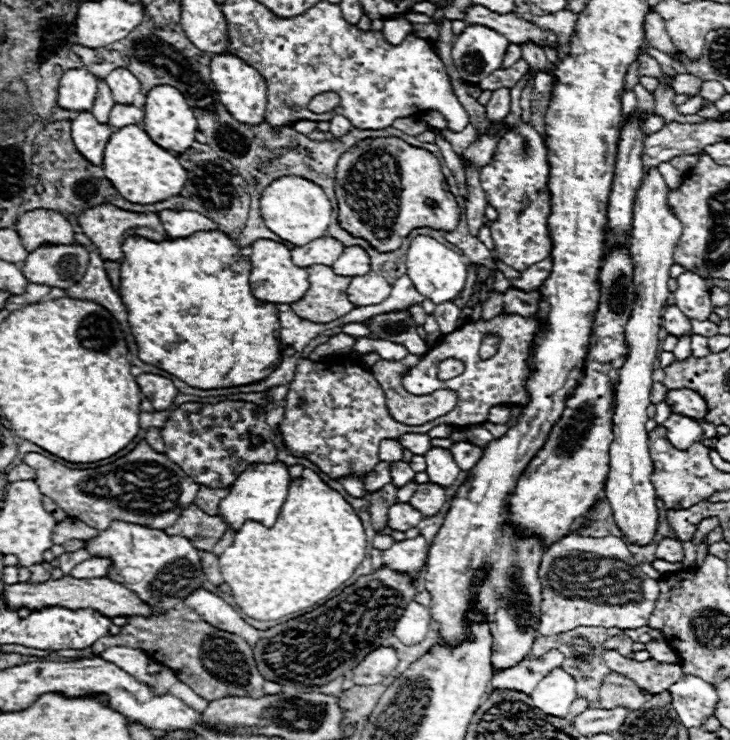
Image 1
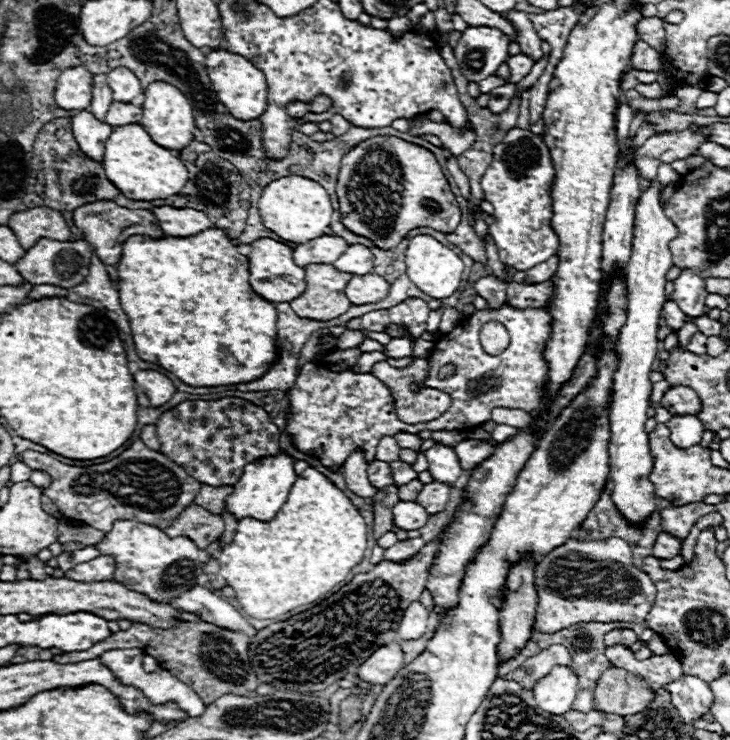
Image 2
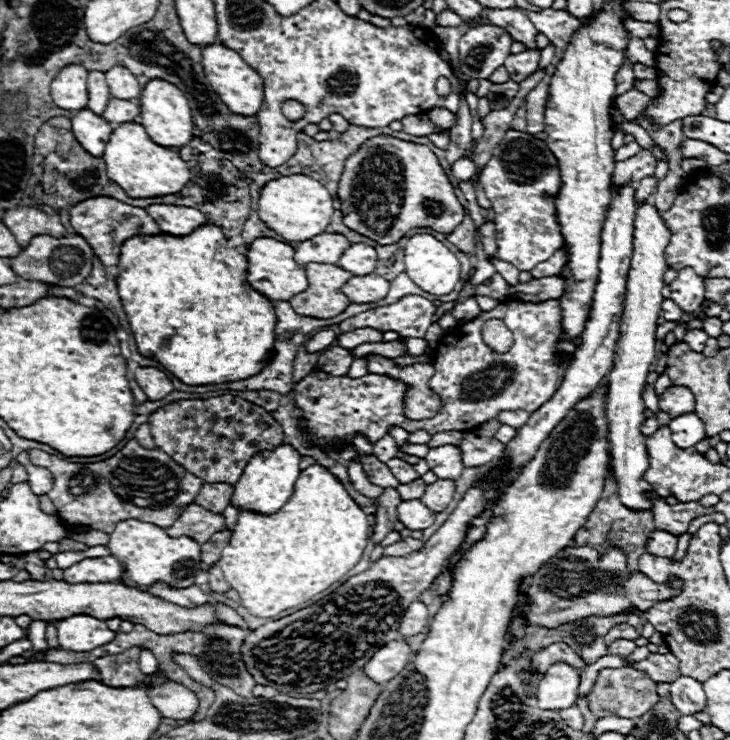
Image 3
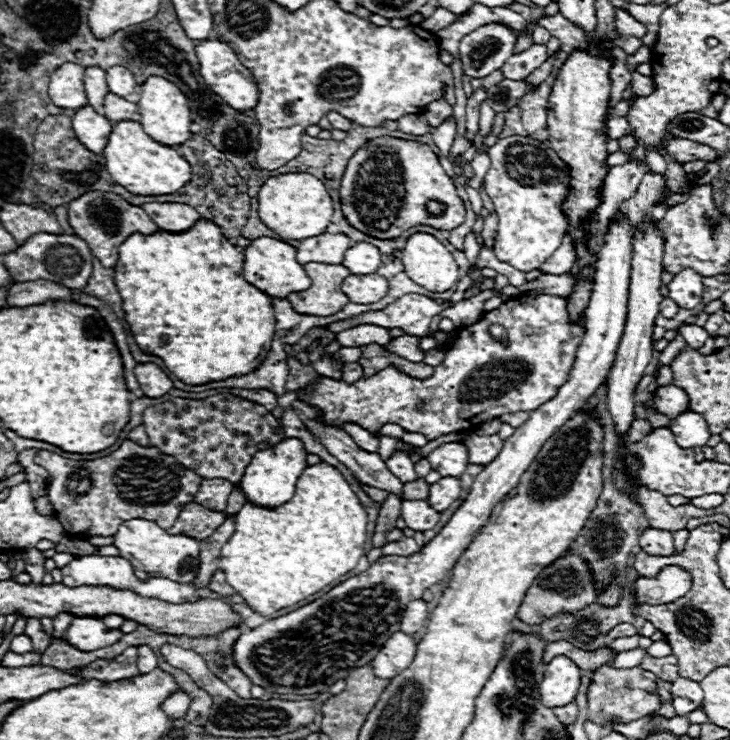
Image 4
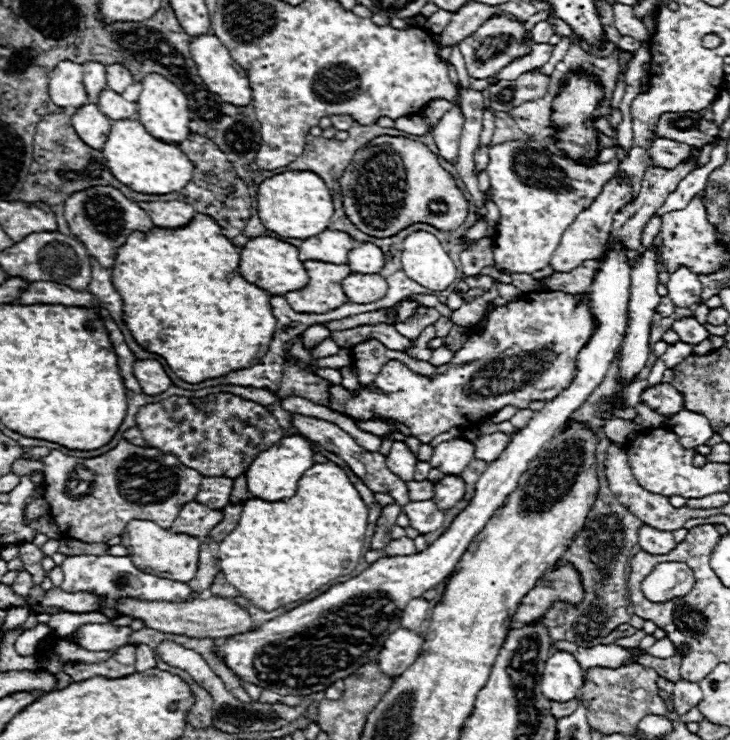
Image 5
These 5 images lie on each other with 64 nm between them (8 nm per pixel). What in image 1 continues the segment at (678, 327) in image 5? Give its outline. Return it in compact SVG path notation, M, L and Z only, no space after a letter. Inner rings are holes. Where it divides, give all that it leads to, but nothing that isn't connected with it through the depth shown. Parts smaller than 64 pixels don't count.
M694 334L694 336L692 336L692 354L694 354L694 356L698 356L698 358L702 358L702 356L710 354L710 348L708 348L708 338Z

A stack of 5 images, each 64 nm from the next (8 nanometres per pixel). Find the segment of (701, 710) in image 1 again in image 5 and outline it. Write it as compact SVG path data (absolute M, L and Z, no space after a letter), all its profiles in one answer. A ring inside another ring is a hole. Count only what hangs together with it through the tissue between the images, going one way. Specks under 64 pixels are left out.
M678 680L674 684L674 692L672 692L672 704L674 710L682 716L688 710L692 710L694 706L698 706L698 702L702 700L702 690L696 682L688 682L688 680Z

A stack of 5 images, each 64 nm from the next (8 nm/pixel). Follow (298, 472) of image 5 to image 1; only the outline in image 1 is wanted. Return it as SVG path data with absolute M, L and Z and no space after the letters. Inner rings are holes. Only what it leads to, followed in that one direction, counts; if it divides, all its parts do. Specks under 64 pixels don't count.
M274 462L274 464L252 464L246 468L246 472L230 486L230 492L224 500L218 504L218 516L224 518L224 522L232 530L240 530L246 520L254 520L262 526L274 526L276 516L286 500L286 490L290 486L290 474L288 466Z

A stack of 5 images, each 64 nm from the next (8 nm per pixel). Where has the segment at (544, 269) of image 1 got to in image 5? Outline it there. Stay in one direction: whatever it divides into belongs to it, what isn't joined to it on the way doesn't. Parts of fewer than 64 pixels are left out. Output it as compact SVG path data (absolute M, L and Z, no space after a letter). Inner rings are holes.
M614 174L610 182L606 182L606 186L602 188L602 194L598 194L598 198L582 214L578 214L574 224L566 228L566 234L562 234L562 242L554 252L554 258L550 260L550 268L554 272L570 272L586 260L600 258L612 232L612 218L626 202L630 202L630 186L626 182L618 182L618 176Z

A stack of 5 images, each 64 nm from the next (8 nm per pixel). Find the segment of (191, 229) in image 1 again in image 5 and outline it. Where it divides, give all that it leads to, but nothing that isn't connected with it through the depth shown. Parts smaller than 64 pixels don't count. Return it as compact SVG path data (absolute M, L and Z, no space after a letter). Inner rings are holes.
M140 202L138 206L158 228L182 228L196 216L196 210L186 202Z

